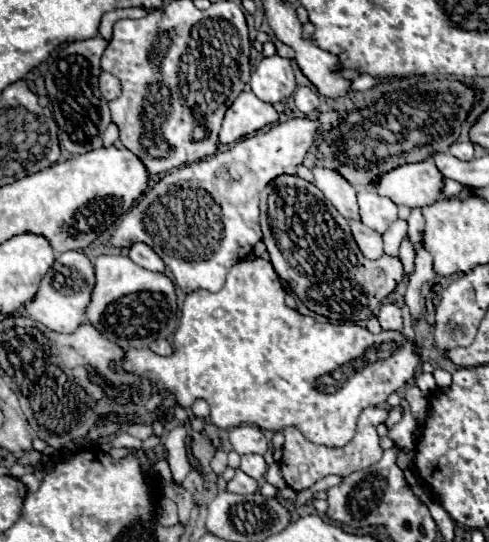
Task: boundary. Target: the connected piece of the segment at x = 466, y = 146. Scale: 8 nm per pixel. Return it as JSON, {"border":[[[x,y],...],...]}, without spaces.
{"border":[[[455,142],[455,144],[451,144],[449,152],[459,160],[471,160],[473,158],[473,144],[471,142]]]}

